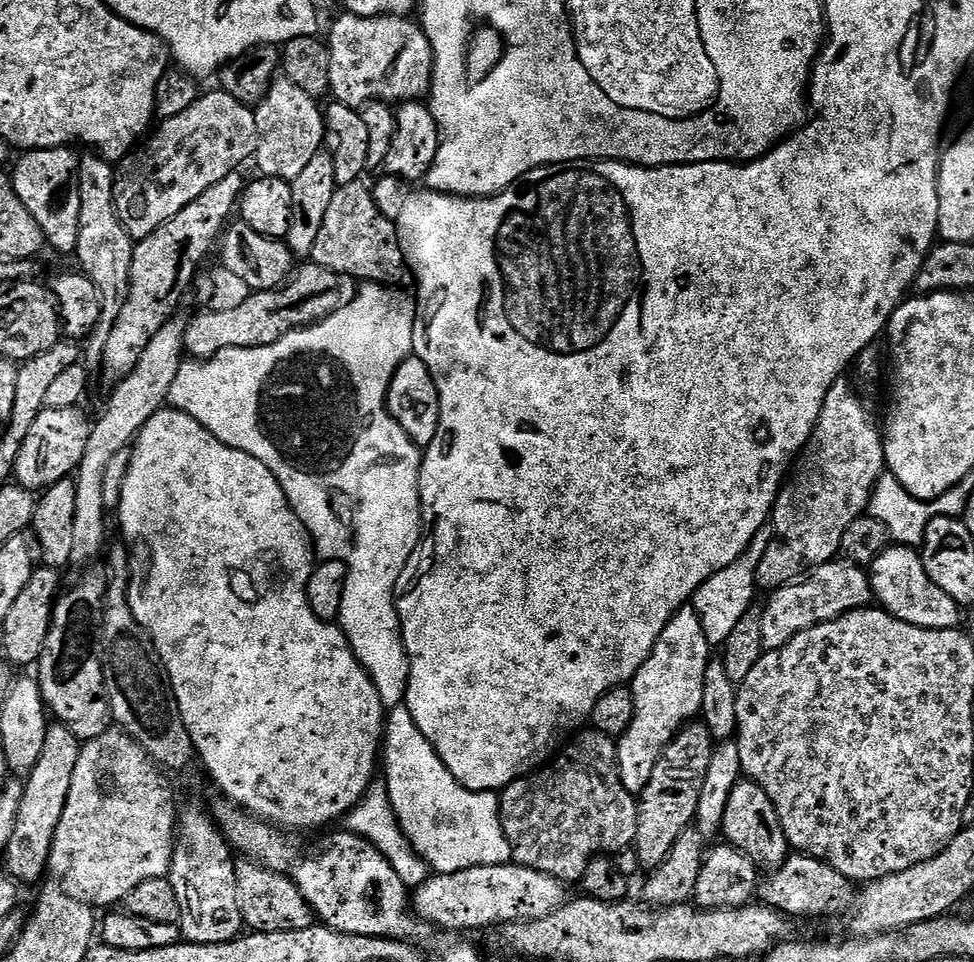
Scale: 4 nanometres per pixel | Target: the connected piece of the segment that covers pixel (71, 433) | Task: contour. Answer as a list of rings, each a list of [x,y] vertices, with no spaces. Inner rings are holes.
[[[45,407],[40,411],[34,426],[30,426],[30,434],[26,434],[26,442],[22,442],[22,450],[18,450],[15,483],[40,494],[51,484],[67,480],[75,473],[77,466],[82,462],[82,454],[86,454],[86,442],[92,433],[90,419],[88,420],[86,413],[80,411],[79,407]]]

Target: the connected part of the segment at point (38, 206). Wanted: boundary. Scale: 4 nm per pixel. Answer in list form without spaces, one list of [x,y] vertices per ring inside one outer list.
[[[71,147],[62,148],[33,148],[25,151],[24,156],[16,164],[16,169],[10,172],[12,188],[18,194],[22,206],[30,212],[30,218],[38,222],[38,226],[44,235],[44,243],[49,249],[56,252],[75,253],[78,246],[78,226],[82,214],[82,198],[78,194],[78,182],[80,181],[80,169],[78,167],[77,153],[72,153]]]

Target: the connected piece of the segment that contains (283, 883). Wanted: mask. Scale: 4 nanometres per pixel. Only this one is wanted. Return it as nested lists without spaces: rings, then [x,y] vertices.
[[[247,858],[237,859],[234,869],[238,906],[245,925],[252,932],[301,932],[304,928],[313,927],[312,909],[300,897],[300,891],[287,875],[271,872]]]

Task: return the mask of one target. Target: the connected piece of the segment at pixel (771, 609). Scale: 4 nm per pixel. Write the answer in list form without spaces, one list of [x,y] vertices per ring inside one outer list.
[[[836,563],[821,564],[807,578],[786,584],[769,595],[772,597],[769,598],[764,613],[760,612],[758,616],[761,646],[764,650],[786,646],[790,638],[802,634],[802,630],[810,630],[810,626],[818,626],[822,622],[833,620],[842,614],[853,612],[856,608],[863,608],[873,603],[869,573],[855,564]]]

